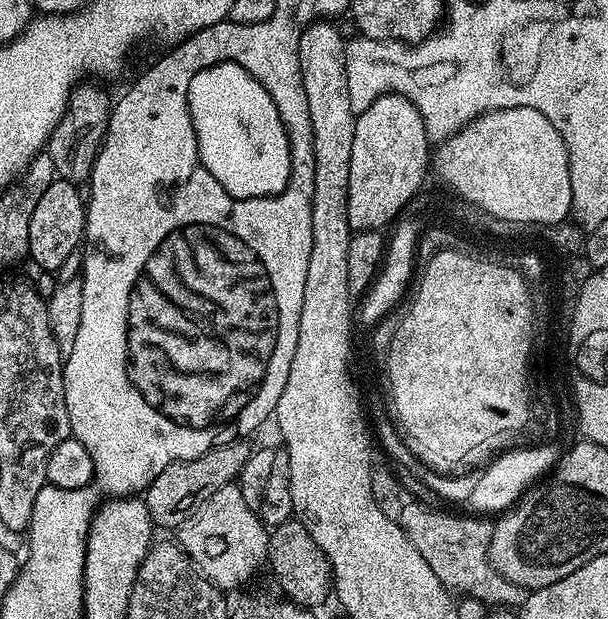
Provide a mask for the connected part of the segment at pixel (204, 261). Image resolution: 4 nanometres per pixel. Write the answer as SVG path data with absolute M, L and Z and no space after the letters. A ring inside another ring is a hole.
M272 18L259 20L256 24L234 24L225 19L200 32L178 41L172 52L167 52L152 68L147 68L139 76L139 81L118 101L114 101L107 137L99 146L99 153L91 171L89 187L91 196L86 197L87 226L86 247L83 251L83 297L81 298L81 326L77 329L77 342L73 350L66 353L63 366L65 402L69 410L71 436L89 450L95 463L94 487L107 492L108 497L118 498L142 493L165 470L165 466L178 460L201 458L216 444L229 444L233 440L247 438L254 428L272 419L281 390L289 378L289 366L293 366L293 354L297 350L297 334L301 326L301 302L305 302L305 274L309 274L309 253L313 250L313 174L315 159L311 143L313 126L309 122L309 102L305 98L305 86L301 78L301 68L297 64L297 37L286 19ZM217 63L236 63L257 80L272 96L277 113L287 128L291 143L291 178L287 188L278 196L262 197L263 204L234 204L227 200L224 192L219 192L219 184L201 170L197 134L194 133L193 118L190 117L189 84L193 76L205 67Z

